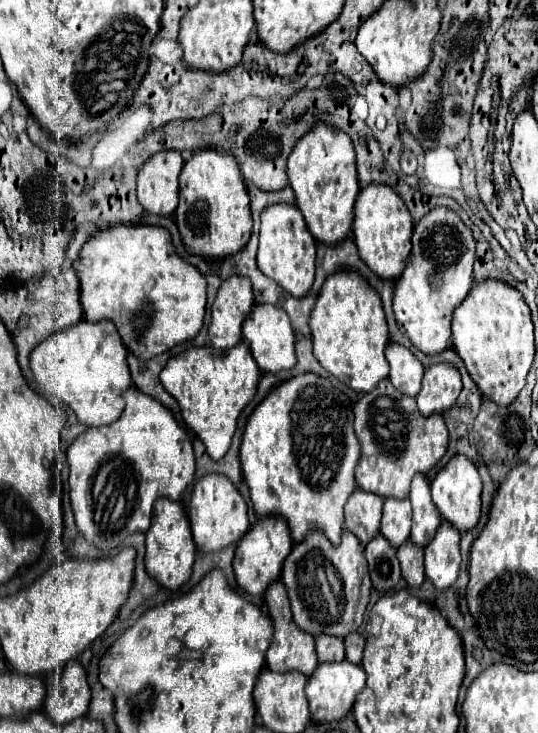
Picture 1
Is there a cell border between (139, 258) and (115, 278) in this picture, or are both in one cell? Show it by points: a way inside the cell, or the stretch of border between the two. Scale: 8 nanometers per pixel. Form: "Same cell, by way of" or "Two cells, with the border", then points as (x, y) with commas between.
Same cell, by way of (114, 268)

